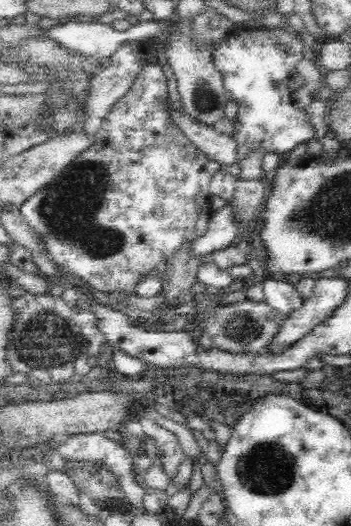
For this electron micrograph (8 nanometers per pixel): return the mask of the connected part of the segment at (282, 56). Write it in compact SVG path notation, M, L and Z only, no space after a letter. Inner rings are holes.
M282 28L243 30L241 33L233 33L224 40L214 51L213 58L216 69L223 78L223 87L226 97L230 101L236 101L238 110L234 121L234 130L230 138L236 142L236 155L234 161L240 163L252 150L260 150L266 153L277 153L284 158L291 149L300 143L314 137L314 129L308 122L304 109L296 108L293 104L292 94L288 90L290 76L297 69L297 63L302 59L304 45L301 36L296 30L283 30ZM282 46L288 47L288 52L282 51Z

